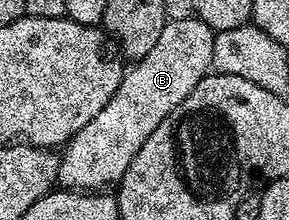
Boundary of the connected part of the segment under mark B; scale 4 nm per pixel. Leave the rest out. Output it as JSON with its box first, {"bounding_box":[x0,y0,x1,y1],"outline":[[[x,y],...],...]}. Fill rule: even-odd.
{"bounding_box":[58,19,215,190],"outline":[[[167,19],[160,39],[144,58],[133,61],[125,69],[120,86],[108,106],[70,139],[61,149],[58,161],[58,184],[66,190],[106,190],[117,185],[132,166],[132,158],[140,154],[140,146],[148,142],[152,130],[196,90],[196,86],[213,69],[212,48],[215,31],[203,20]]]}

